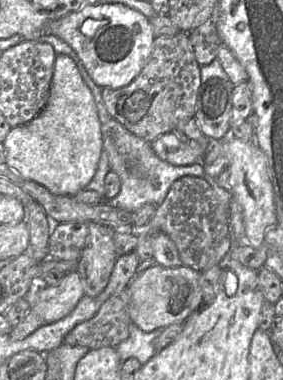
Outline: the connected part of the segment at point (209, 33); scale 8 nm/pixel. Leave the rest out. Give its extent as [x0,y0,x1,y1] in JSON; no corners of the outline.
[185,18,222,66]

